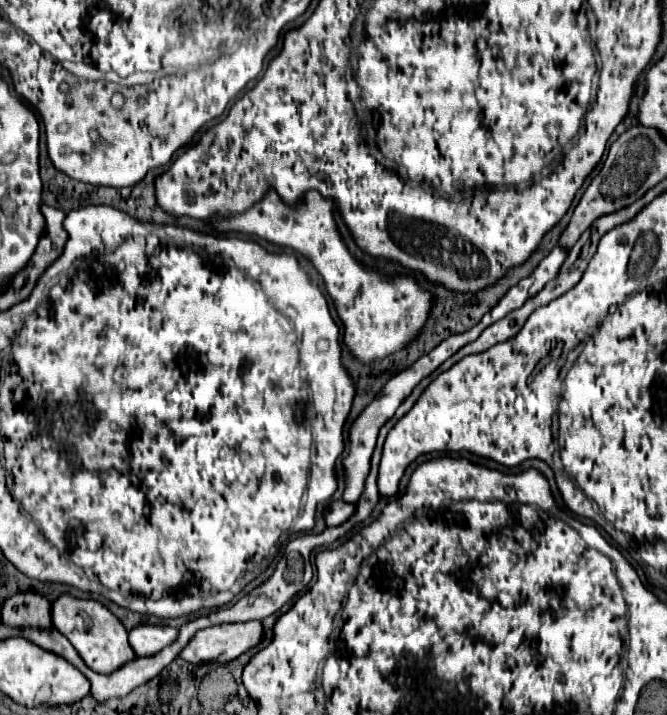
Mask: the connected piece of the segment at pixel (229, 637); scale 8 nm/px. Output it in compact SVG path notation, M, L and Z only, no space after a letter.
M233 622L217 624L211 628L199 630L189 644L181 650L181 658L191 664L205 662L231 662L249 648L261 642L261 622Z

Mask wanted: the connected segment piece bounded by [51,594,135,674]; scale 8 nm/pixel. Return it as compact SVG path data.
M61 594L51 604L51 618L55 628L59 628L59 632L63 632L67 640L71 640L75 650L83 656L85 664L95 672L113 672L115 668L119 668L119 664L125 664L129 658L135 658L127 642L125 626L119 622L117 616L109 612L109 608L105 608L97 600L81 600L71 594Z

